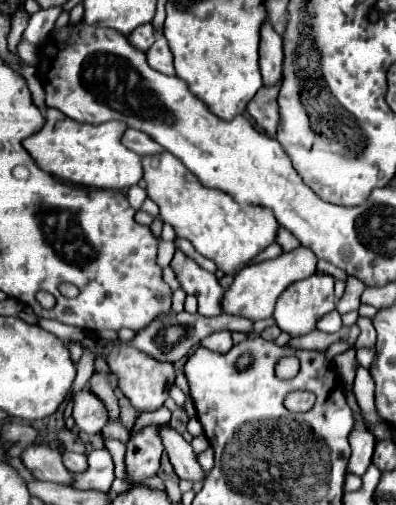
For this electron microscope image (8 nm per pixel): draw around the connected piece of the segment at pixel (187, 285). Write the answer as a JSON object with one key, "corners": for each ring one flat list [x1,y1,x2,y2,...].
{"corners":[[176,251,176,255,174,255,170,265,176,271,182,289,188,295,196,295,196,299,198,299,198,313,200,315,216,317,216,315,222,313,224,287,218,283,214,273,208,273,206,269,196,265,182,251]]}

